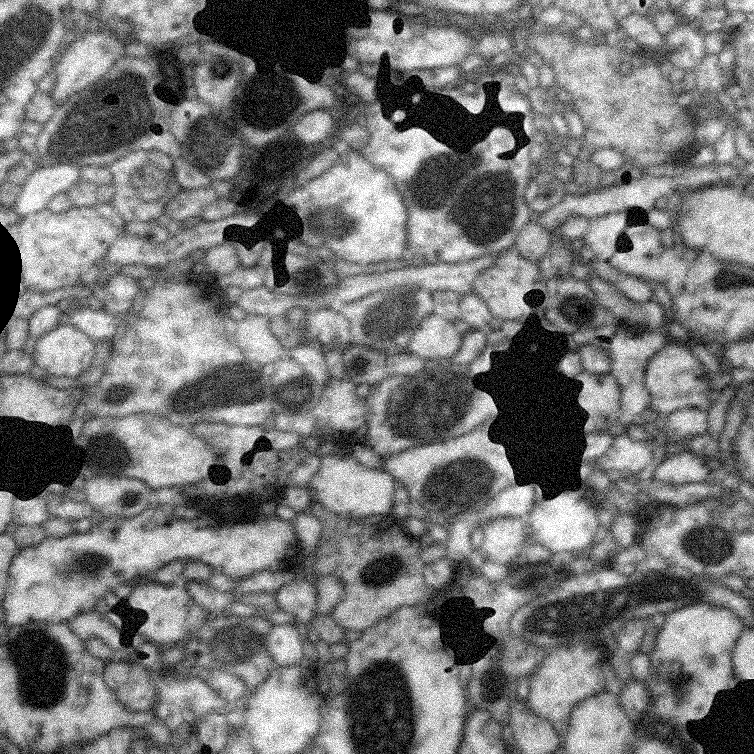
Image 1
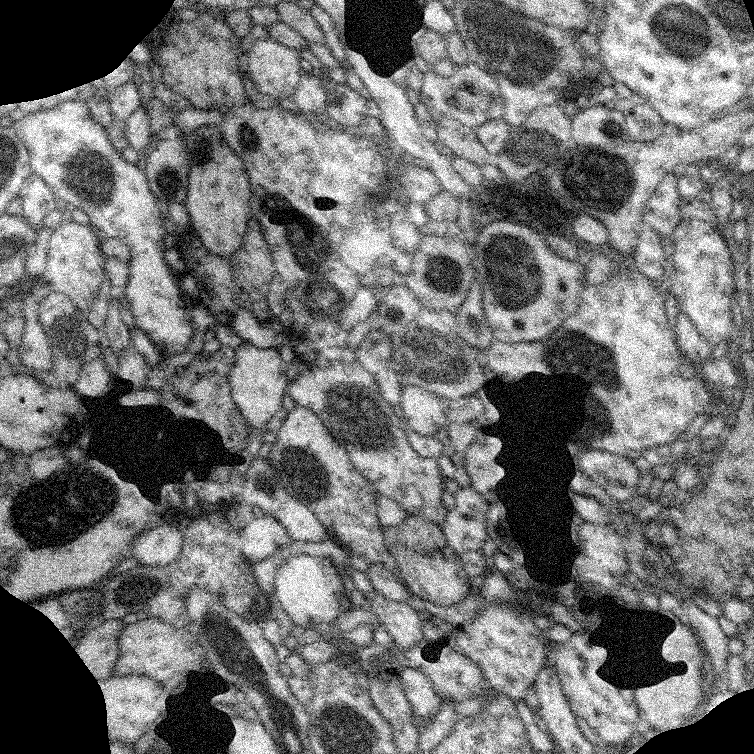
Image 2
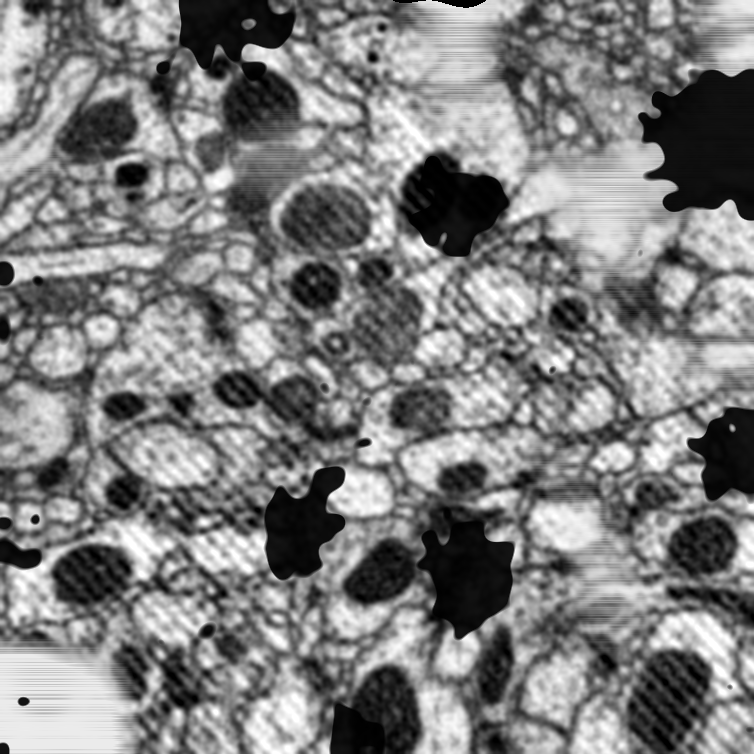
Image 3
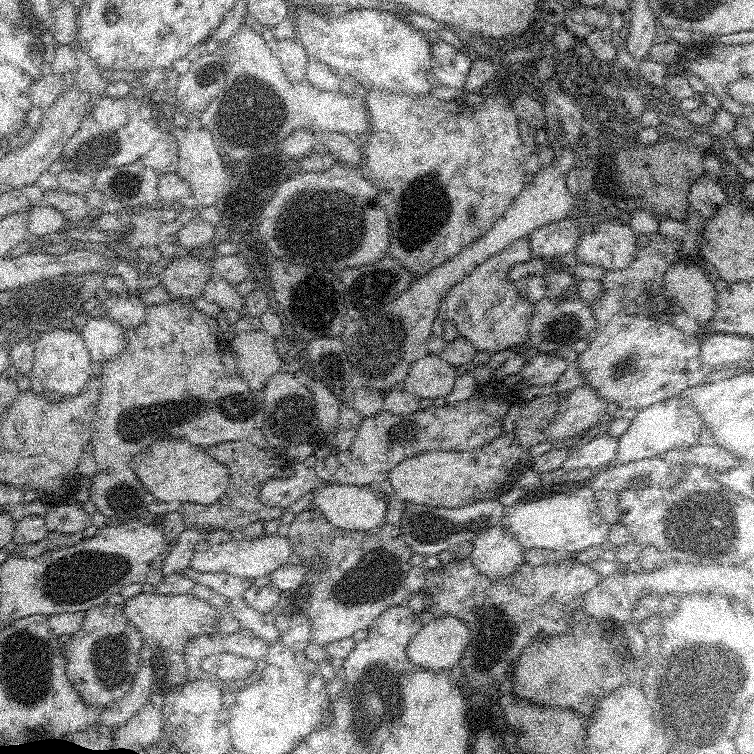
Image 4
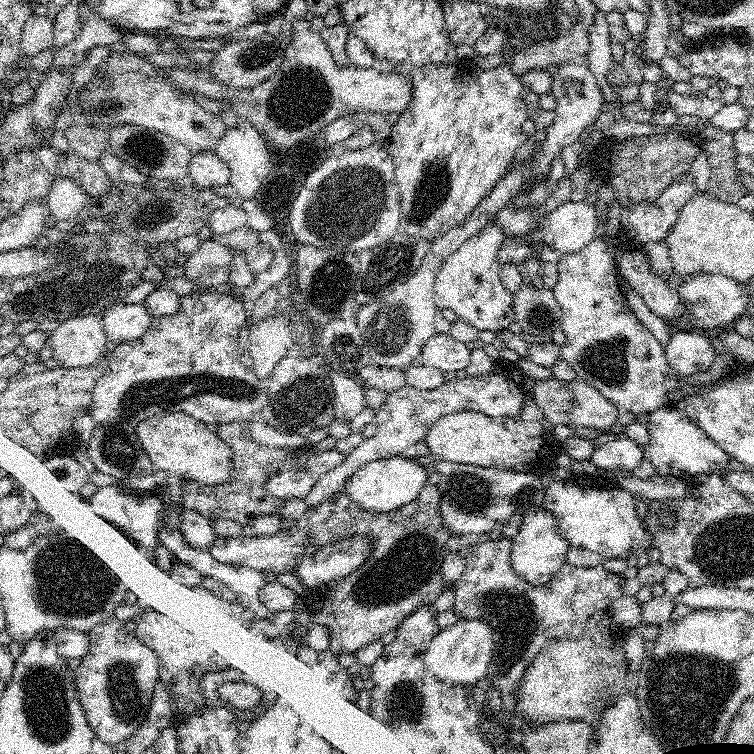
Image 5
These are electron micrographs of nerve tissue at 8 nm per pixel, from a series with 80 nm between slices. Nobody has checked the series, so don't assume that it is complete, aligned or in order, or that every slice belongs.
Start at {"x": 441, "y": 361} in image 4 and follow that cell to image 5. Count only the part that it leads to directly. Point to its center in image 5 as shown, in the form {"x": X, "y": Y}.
{"x": 446, "y": 354}

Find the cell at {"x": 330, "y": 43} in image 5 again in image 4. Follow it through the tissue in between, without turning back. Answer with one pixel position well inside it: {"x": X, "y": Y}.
{"x": 294, "y": 57}

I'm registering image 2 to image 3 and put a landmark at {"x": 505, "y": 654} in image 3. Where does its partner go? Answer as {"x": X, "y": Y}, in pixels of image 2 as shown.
{"x": 164, "y": 589}

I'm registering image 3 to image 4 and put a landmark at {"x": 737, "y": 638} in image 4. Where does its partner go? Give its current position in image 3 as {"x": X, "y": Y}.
{"x": 708, "y": 648}

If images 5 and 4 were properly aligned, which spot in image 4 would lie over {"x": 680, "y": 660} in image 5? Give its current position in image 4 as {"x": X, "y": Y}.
{"x": 683, "y": 652}

